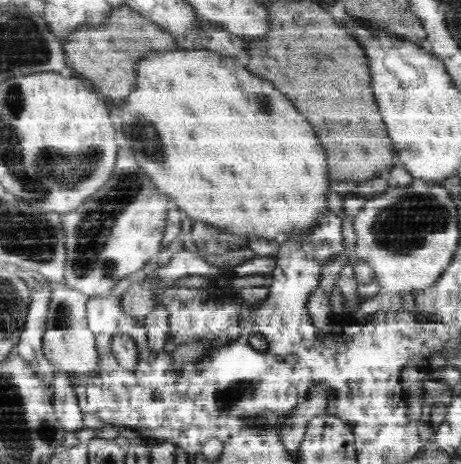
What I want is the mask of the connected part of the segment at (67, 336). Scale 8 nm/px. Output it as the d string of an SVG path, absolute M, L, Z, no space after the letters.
M51 286L51 297L47 308L47 327L44 332L44 352L52 364L78 382L92 382L102 376L102 360L96 344L96 335L90 330L86 320L86 302L88 297L81 293L60 287Z

